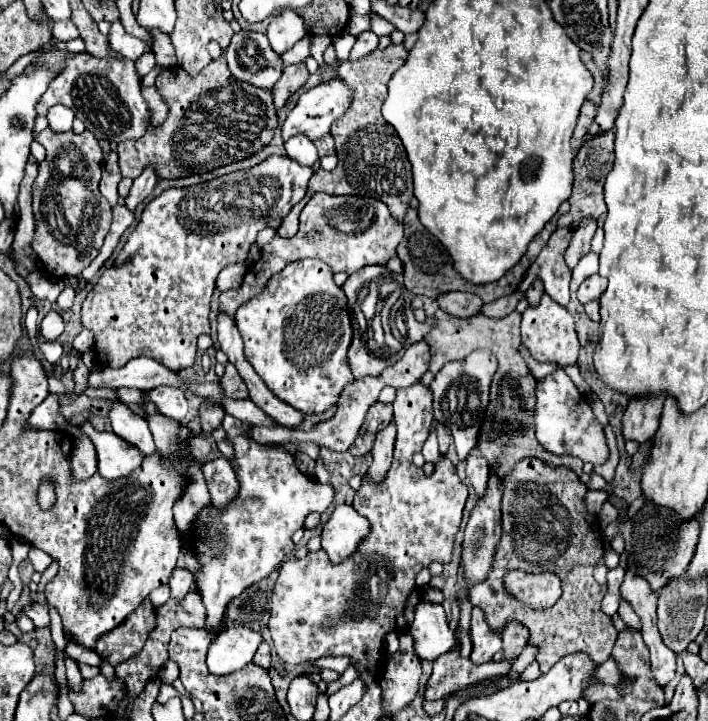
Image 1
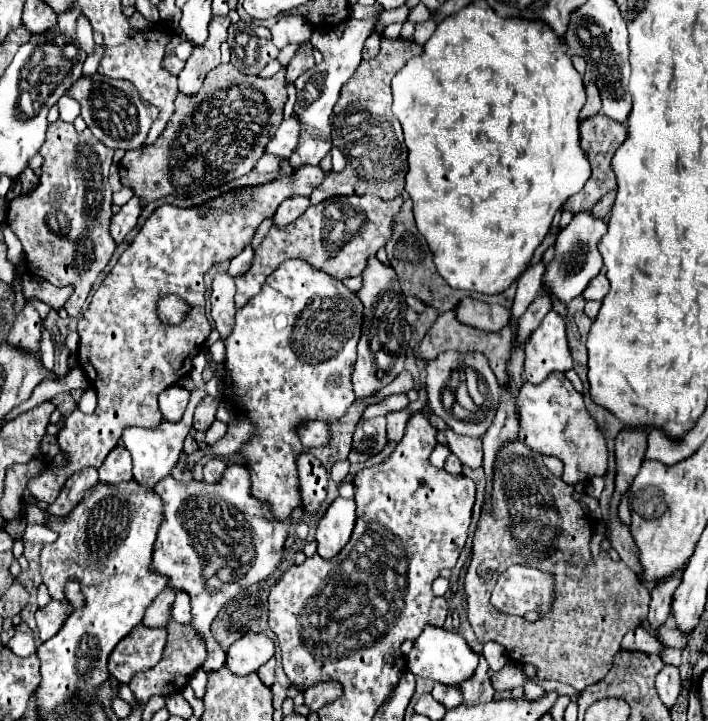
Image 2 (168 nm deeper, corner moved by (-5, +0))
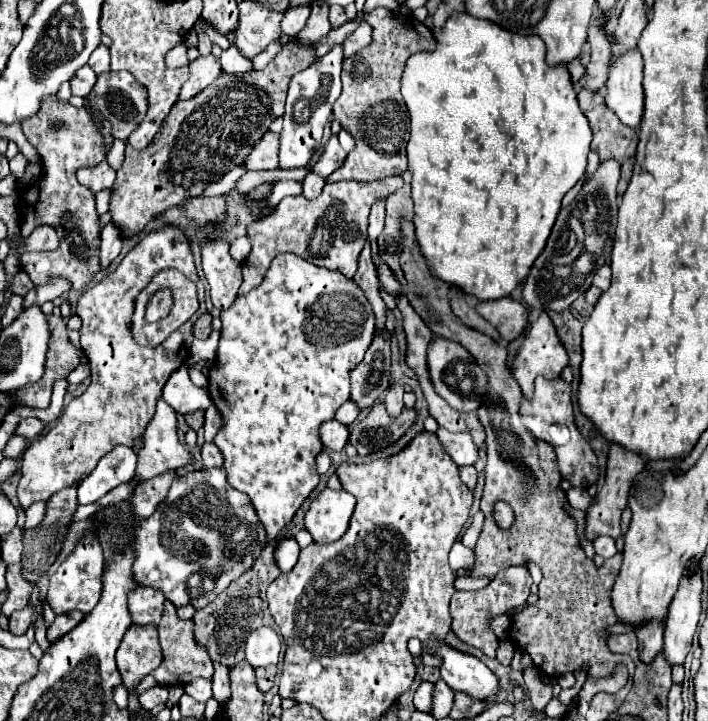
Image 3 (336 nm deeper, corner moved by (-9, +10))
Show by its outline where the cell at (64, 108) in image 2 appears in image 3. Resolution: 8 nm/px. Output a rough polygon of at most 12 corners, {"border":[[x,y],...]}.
{"border":[[83,66],[71,78],[71,92],[85,98],[95,86],[95,72]]}

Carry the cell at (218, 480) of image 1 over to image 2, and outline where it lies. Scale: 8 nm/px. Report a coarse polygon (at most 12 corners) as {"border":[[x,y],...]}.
{"border":[[213,458],[203,468],[203,482],[215,484],[223,478],[225,460]]}

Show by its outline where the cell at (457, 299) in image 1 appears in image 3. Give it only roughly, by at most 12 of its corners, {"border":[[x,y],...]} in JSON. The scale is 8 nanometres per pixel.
{"border":[[511,298],[477,304],[503,340],[525,334],[529,312]]}

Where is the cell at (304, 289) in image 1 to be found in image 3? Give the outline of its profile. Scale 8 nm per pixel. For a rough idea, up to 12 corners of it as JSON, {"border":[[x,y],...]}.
{"border":[[279,254],[221,310],[213,442],[267,542],[375,336],[353,280]]}

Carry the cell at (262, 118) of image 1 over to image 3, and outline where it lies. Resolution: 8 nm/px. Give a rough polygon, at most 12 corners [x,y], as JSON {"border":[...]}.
{"border":[[313,46],[225,72],[125,150],[121,236],[241,166],[283,114]]}

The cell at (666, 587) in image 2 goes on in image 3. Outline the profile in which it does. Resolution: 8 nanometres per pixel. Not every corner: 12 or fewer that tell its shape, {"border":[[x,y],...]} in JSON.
{"border":[[663,622],[639,626],[639,658],[651,664],[663,648]]}

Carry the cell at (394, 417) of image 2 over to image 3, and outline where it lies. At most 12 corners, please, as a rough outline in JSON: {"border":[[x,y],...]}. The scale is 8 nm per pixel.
{"border":[[389,384],[385,406],[391,416],[403,410],[403,386]]}

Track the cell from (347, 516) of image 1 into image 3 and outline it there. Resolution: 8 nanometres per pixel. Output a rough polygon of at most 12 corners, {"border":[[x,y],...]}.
{"border":[[321,490],[305,514],[305,530],[319,544],[339,540],[355,498]]}

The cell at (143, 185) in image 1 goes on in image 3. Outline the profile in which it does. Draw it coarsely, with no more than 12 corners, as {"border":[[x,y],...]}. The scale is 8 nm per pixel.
{"border":[[111,222],[101,230],[101,270],[121,252],[121,232]]}

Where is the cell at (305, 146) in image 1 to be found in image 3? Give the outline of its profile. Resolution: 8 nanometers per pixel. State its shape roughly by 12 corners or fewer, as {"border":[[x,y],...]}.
{"border":[[237,166],[217,182],[208,184],[205,197],[221,196],[233,189],[247,173]]}

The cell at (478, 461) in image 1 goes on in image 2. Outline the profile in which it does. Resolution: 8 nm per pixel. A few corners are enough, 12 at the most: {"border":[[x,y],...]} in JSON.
{"border":[[447,430],[449,450],[469,468],[483,466],[477,438],[459,438]]}

